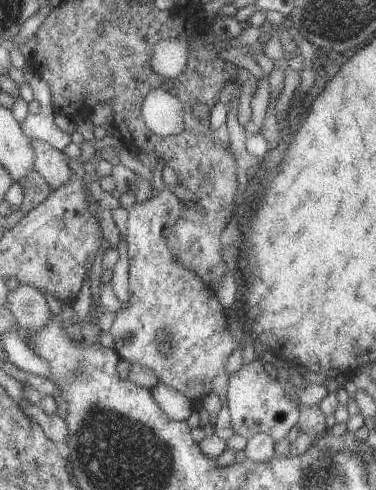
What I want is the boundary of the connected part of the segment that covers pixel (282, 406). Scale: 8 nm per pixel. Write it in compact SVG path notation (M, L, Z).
M260 357L230 374L227 401L233 431L247 440L257 434L267 434L275 443L279 442L299 421L299 406L290 400L284 384L272 379L264 370Z

